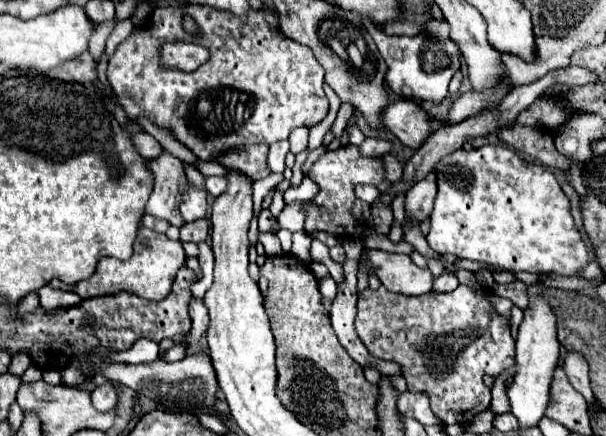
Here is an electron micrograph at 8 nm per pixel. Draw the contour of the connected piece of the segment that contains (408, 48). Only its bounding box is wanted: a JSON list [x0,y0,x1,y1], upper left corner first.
[362,18,462,102]

